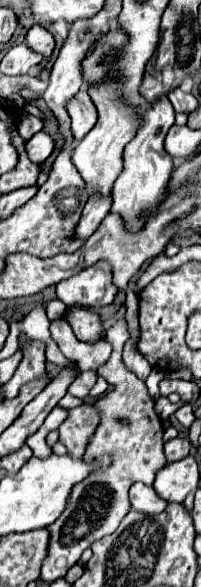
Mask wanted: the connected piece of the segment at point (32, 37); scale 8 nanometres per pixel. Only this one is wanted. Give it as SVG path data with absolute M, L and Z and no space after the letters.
M33 25L33 27L29 29L29 33L27 33L27 45L29 45L33 51L41 53L41 55L47 59L47 57L51 57L53 49L55 49L55 39L53 39L53 35L51 35L47 29L43 29L41 25Z

